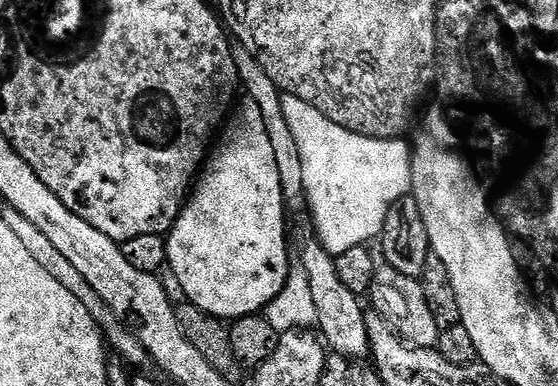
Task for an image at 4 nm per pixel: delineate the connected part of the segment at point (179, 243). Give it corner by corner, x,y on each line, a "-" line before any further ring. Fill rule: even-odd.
241,100
227,117
186,203
180,209
180,216
166,236
166,268
172,271
177,286
184,291
183,299
225,322
263,313
284,291
288,266
288,246
284,242
286,209
274,146
270,146
262,110
258,110
252,100

